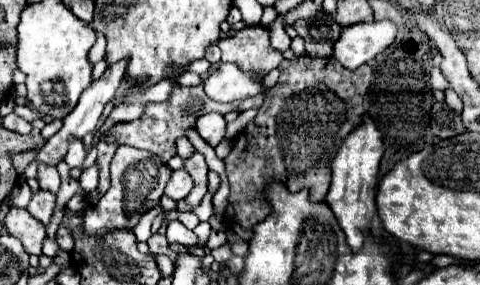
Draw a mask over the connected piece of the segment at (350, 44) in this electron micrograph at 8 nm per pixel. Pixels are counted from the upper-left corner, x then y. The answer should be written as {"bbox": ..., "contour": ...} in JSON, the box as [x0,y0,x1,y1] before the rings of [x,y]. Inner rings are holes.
{"bbox":[333,20,397,70],"contour":[[[391,20],[359,22],[343,28],[337,44],[333,46],[333,56],[345,68],[355,70],[389,48],[395,42],[395,36],[397,26]]]}

